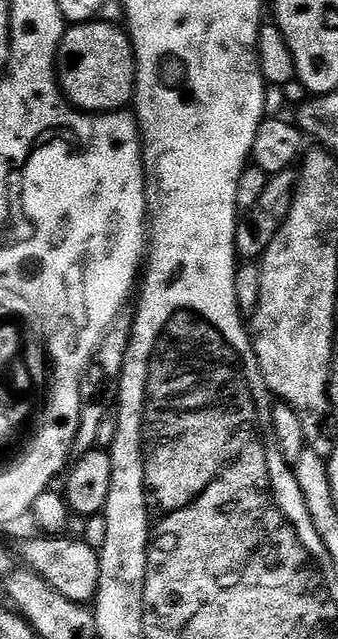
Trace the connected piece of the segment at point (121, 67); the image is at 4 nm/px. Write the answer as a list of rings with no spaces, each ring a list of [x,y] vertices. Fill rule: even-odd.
[[[93,19],[65,28],[64,38],[56,51],[56,76],[65,97],[77,109],[85,113],[110,113],[120,111],[136,96],[136,56],[132,50],[132,38],[123,28],[107,25],[104,19]]]

